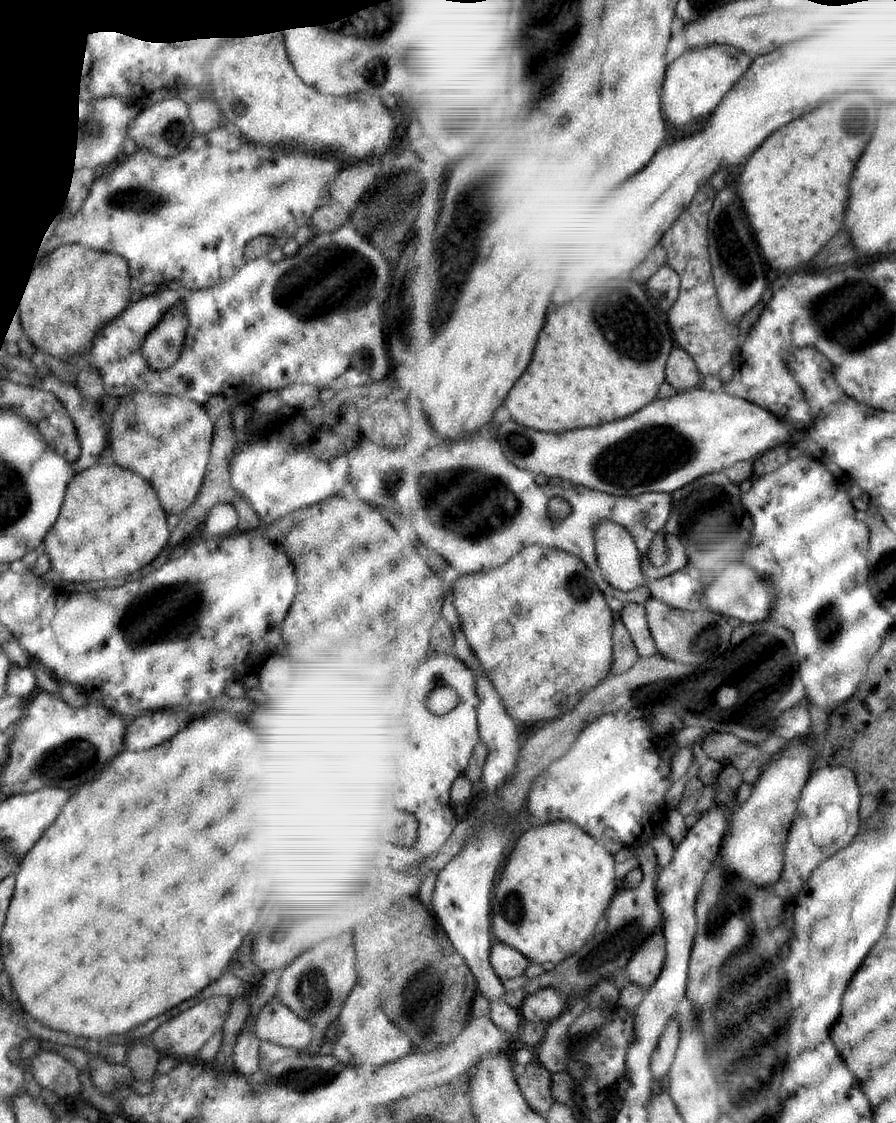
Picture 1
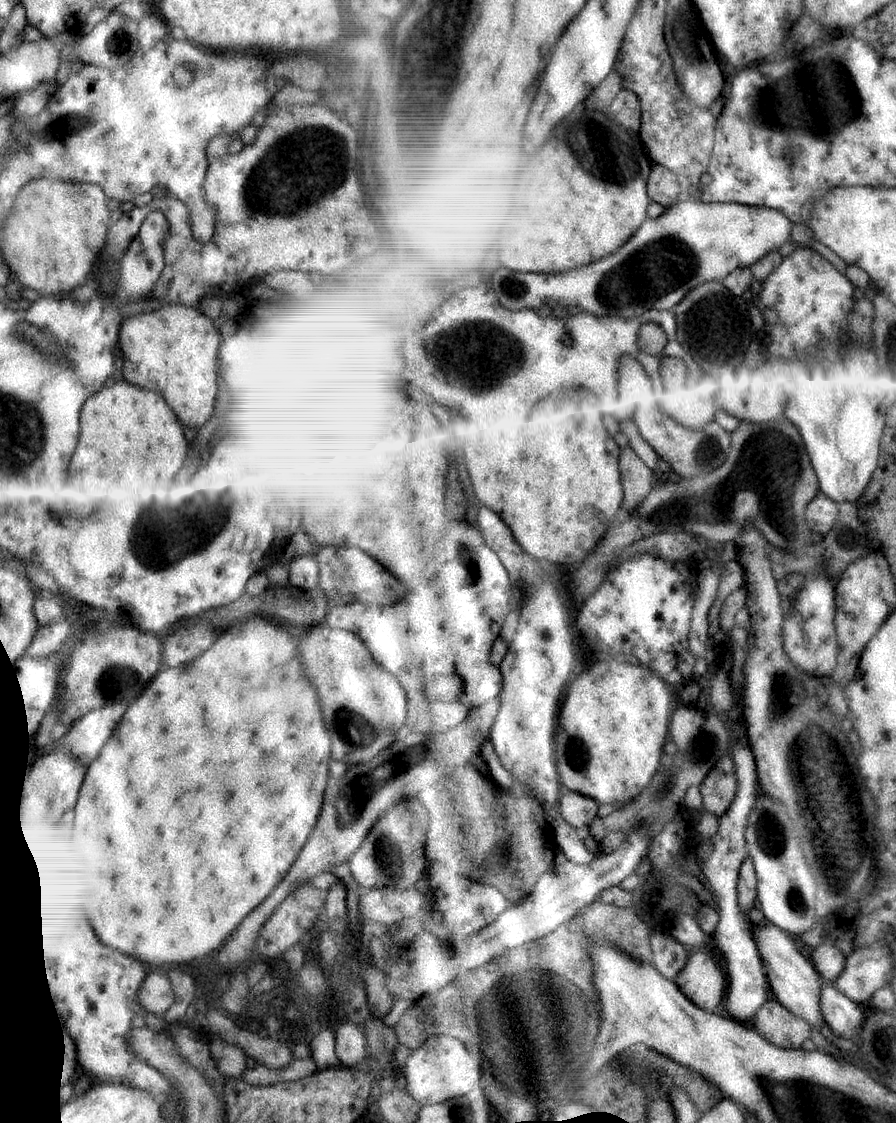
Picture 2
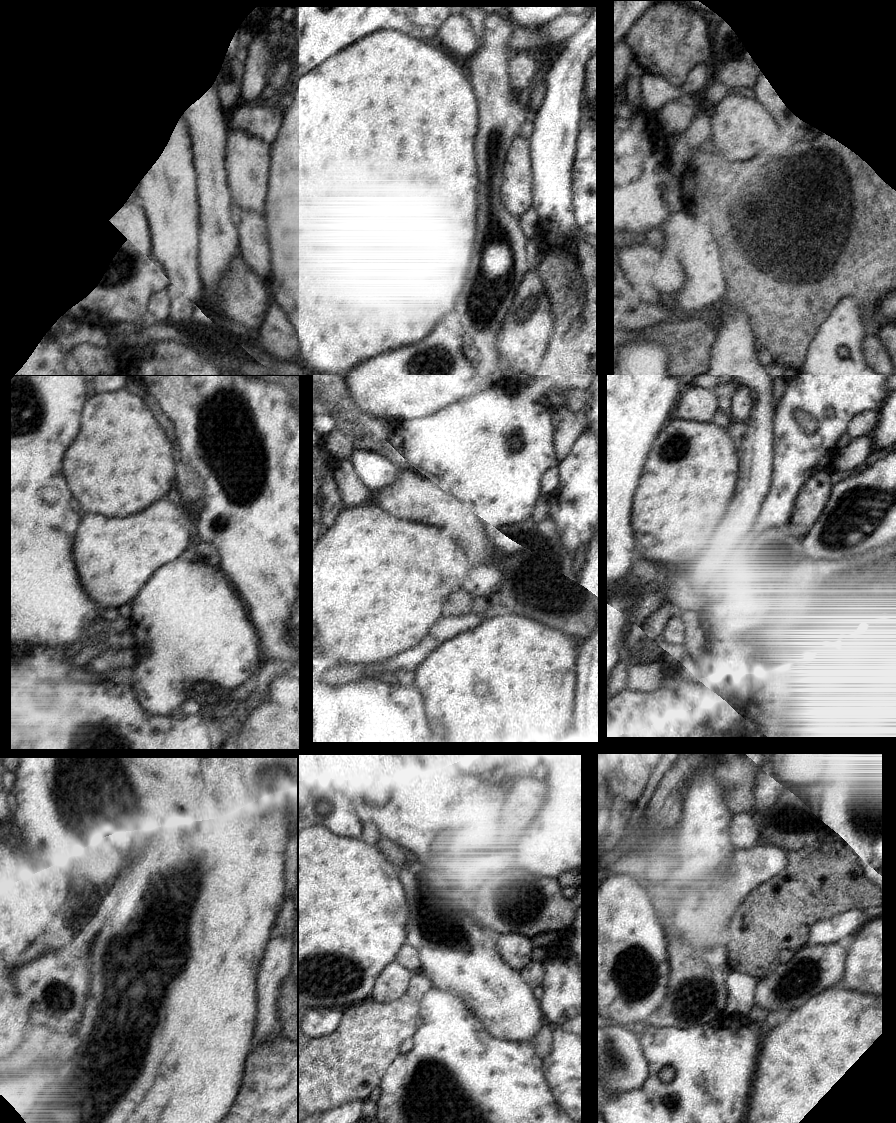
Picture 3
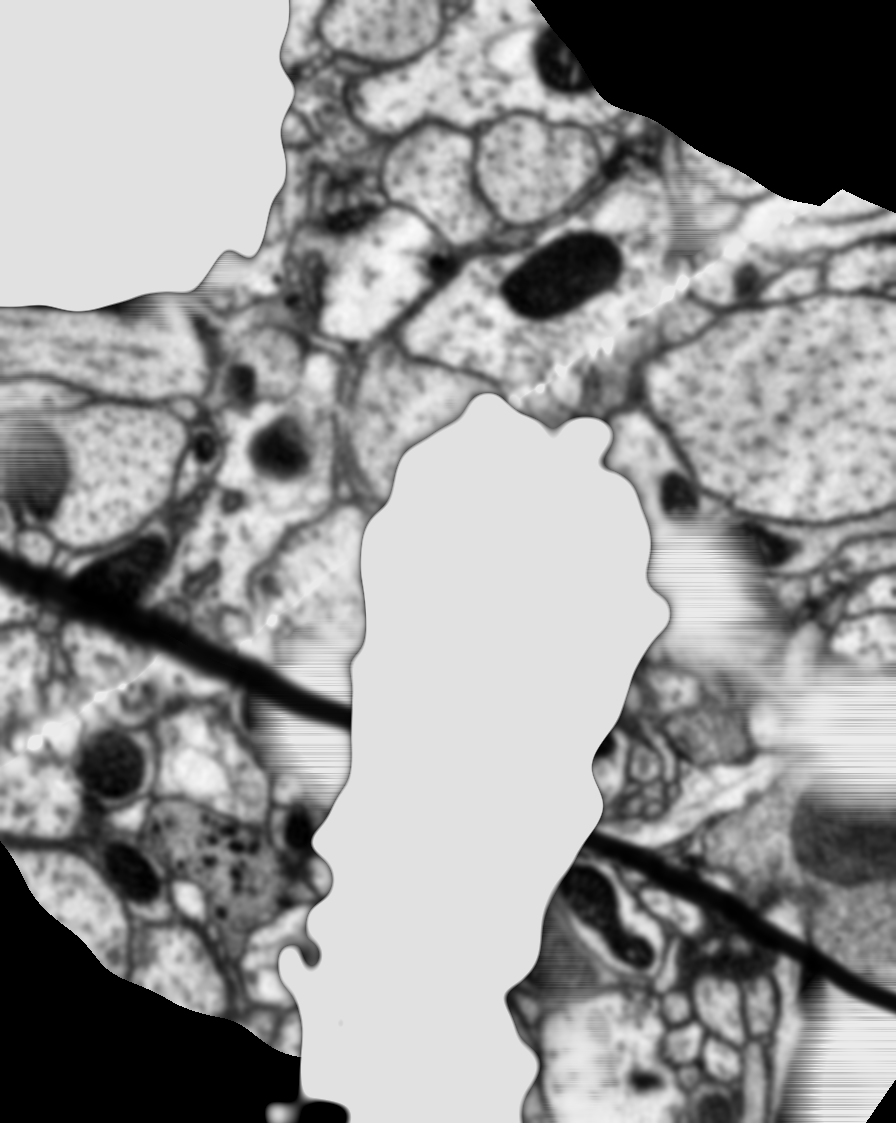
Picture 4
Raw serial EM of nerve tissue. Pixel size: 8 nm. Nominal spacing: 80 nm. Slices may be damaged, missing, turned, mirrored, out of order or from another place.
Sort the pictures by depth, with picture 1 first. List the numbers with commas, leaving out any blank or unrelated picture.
1, 2, 4, 3

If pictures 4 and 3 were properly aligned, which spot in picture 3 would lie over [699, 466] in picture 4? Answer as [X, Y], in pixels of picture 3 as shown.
[409, 340]

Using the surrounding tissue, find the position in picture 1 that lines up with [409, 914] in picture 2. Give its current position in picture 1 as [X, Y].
[322, 1040]

